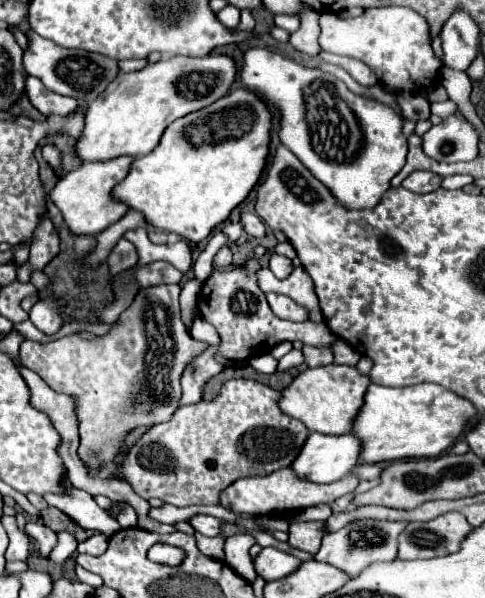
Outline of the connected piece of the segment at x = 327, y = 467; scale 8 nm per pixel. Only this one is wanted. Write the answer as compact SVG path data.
M311 432L291 470L309 482L335 482L359 462L359 440L353 434L327 436Z

